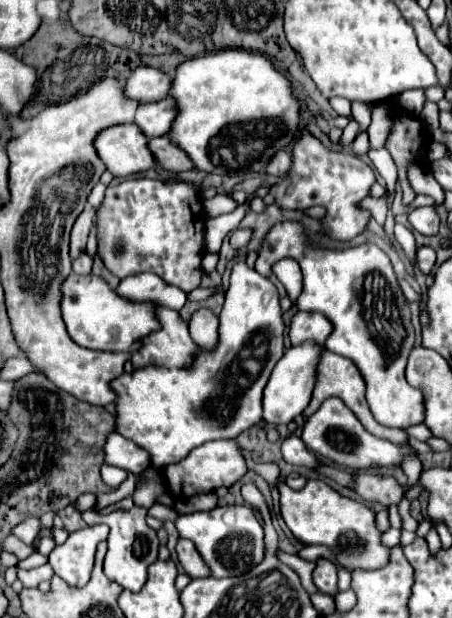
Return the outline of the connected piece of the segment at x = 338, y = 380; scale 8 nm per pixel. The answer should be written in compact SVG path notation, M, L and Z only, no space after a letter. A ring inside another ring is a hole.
M322 351L320 355L320 361L318 361L318 367L316 367L316 385L314 385L314 393L312 393L312 401L306 409L306 415L312 415L326 397L340 397L352 411L354 415L362 421L362 425L374 433L376 437L382 437L382 439L390 439L394 443L408 443L406 439L406 433L402 429L392 429L392 427L384 427L380 425L372 415L370 415L370 409L366 407L366 397L364 397L364 383L362 383L362 375L360 371L354 367L354 363L342 355L336 355L336 353L330 353L330 351Z

